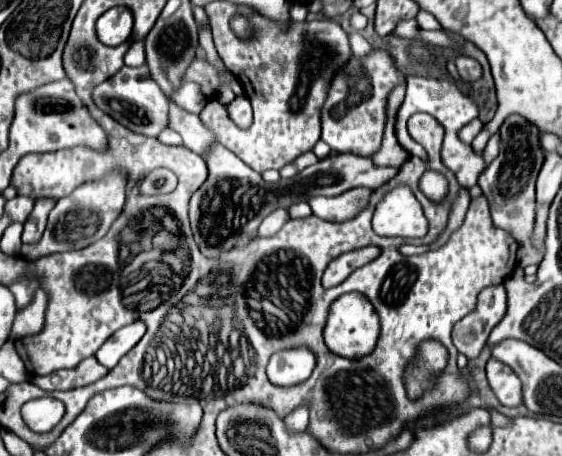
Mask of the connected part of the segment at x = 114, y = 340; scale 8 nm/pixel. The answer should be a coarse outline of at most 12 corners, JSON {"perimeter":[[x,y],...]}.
{"perimeter":[[143,321],[121,327],[95,353],[113,369],[145,335]]}

